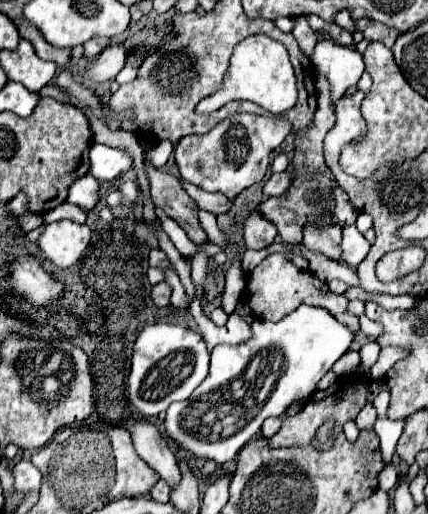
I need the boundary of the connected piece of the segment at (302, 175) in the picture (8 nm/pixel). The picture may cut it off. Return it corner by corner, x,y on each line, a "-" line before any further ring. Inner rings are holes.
316,74
316,92
318,92
318,108
314,114
314,120
310,126
300,128
296,132
296,150
292,158
294,166
294,180
292,186
284,196
278,198
268,198
260,204
260,212
276,224
278,234
282,236
284,244
296,246
302,242
304,226
314,224
314,226
332,226
340,224
340,228
352,226
356,222
356,208
350,202
348,194
336,184
336,178
332,176
332,170
324,162
324,136
334,128
334,104
330,100
330,84
326,76

